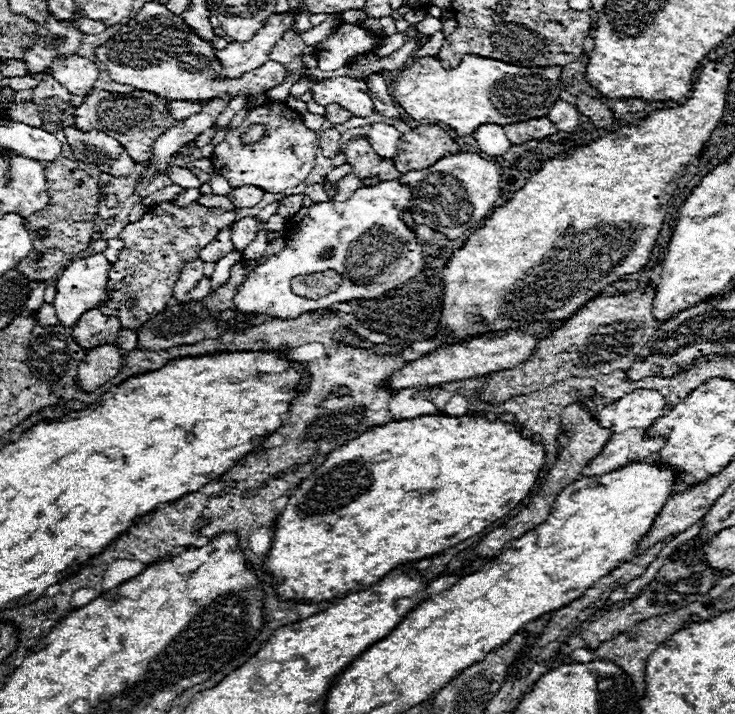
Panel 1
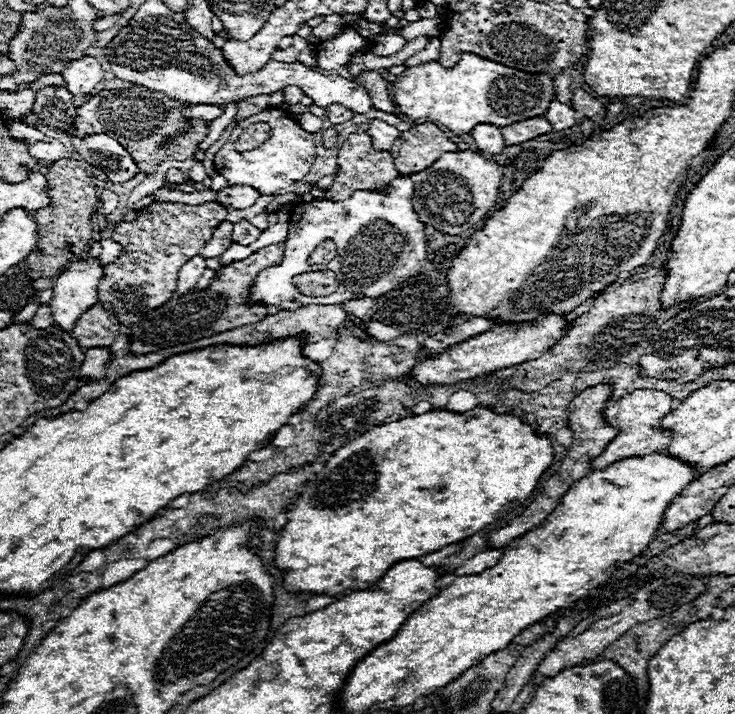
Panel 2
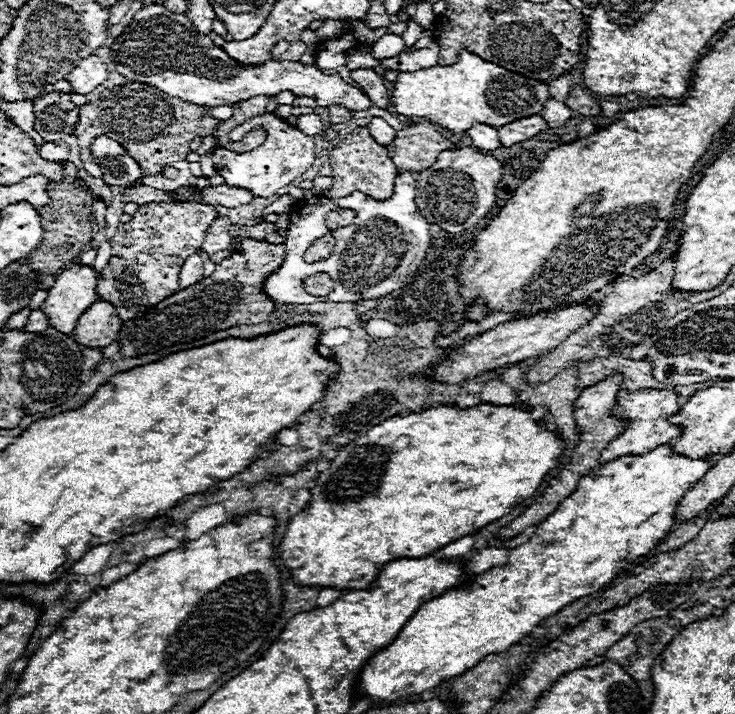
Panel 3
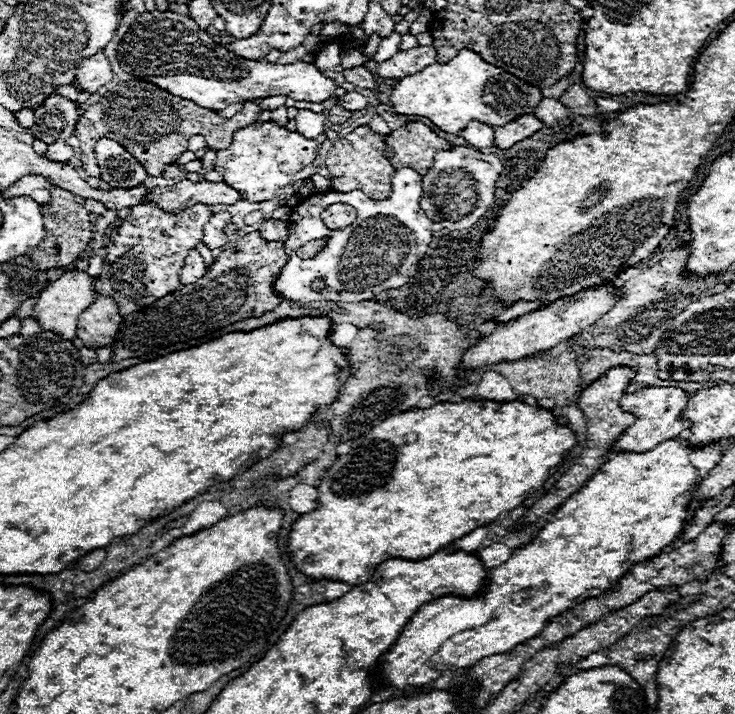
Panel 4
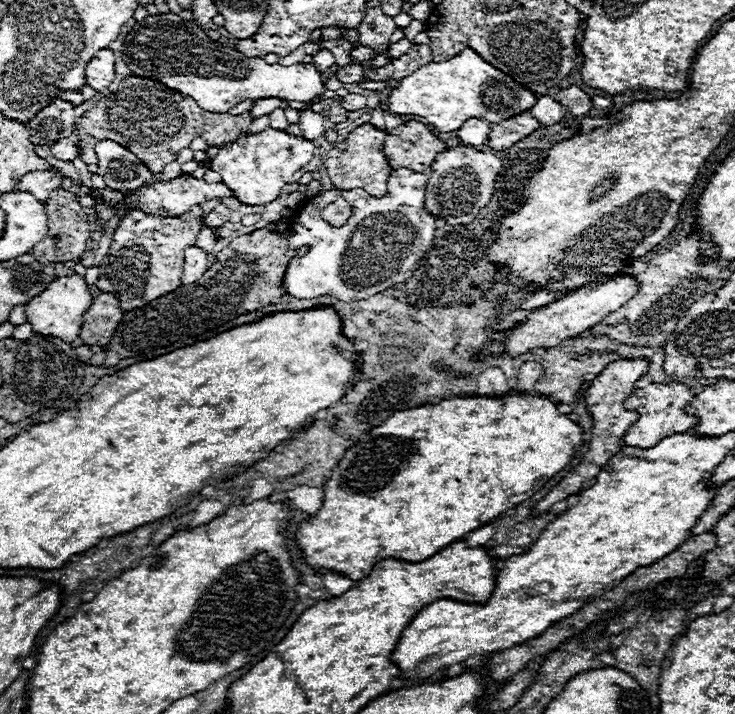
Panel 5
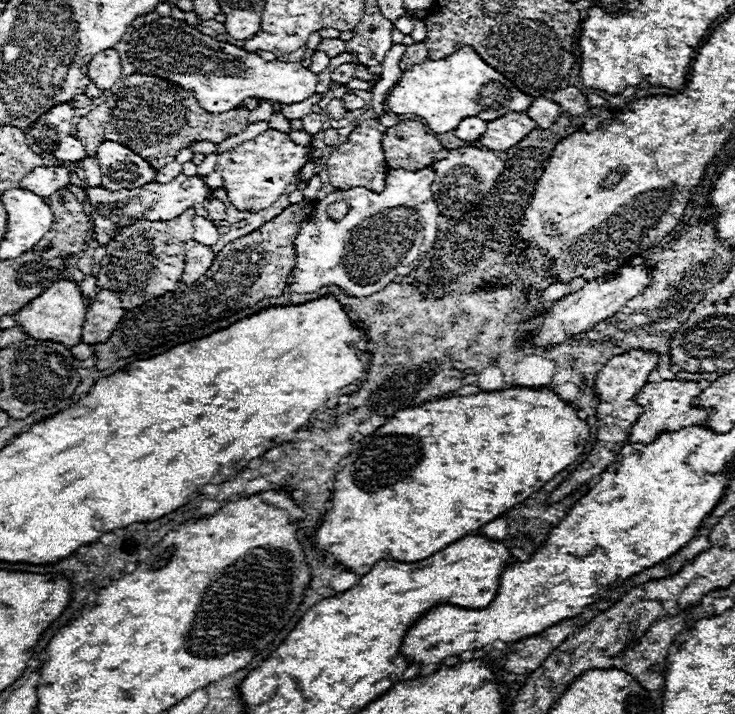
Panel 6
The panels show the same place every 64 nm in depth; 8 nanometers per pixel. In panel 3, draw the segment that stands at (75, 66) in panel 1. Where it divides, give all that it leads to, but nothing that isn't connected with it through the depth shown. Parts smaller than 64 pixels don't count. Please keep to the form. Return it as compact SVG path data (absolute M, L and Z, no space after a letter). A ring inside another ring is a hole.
M88 56L68 74L68 82L76 94L90 94L96 86L106 82L108 68L98 56Z

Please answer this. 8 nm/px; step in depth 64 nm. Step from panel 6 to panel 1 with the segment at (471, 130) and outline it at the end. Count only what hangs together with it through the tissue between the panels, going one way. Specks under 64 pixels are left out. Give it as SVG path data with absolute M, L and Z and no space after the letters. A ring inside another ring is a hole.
M482 124L478 126L472 136L478 142L478 148L488 156L502 156L512 146L504 134L504 128L498 124Z

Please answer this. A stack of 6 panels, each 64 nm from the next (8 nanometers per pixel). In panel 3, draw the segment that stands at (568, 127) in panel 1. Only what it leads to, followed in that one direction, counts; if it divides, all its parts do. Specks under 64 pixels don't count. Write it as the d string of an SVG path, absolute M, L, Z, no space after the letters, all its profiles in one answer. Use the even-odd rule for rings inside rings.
M548 98L548 102L544 102L544 110L538 116L548 122L548 128L550 126L552 128L560 128L560 126L564 126L566 120L570 120L574 116L574 112L564 102Z

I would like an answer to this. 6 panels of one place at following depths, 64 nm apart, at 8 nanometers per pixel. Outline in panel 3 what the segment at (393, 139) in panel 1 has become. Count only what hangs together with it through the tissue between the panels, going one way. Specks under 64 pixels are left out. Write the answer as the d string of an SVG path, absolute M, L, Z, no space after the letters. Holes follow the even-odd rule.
M373 117L367 127L376 142L384 146L390 144L392 138L396 135L396 131L385 120L379 117Z

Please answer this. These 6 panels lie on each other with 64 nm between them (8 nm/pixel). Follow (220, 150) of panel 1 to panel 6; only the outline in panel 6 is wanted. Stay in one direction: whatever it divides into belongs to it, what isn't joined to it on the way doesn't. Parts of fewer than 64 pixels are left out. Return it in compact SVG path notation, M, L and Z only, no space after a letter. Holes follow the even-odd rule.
M268 128L260 136L220 154L216 172L224 178L224 190L232 206L240 212L256 214L272 206L284 194L286 186L296 180L296 174L306 164L306 158L308 148L294 144L288 134Z

